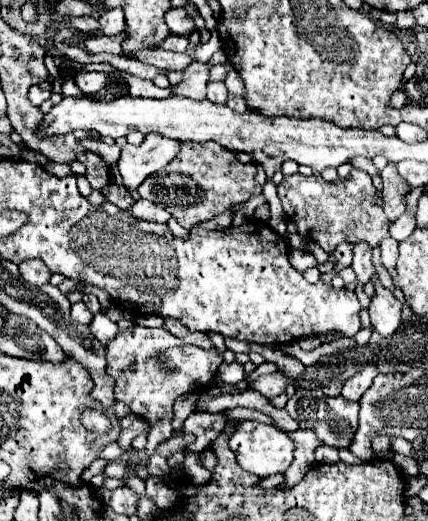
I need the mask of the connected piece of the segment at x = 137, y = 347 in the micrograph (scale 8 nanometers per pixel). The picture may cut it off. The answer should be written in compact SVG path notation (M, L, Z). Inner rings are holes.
M133 326L119 332L115 340L107 344L107 374L115 380L115 400L125 402L133 414L141 416L149 424L145 446L147 456L153 456L157 444L173 434L171 420L175 398L207 390L215 380L221 362L223 356L217 348L203 350L199 346L185 344L167 328Z

